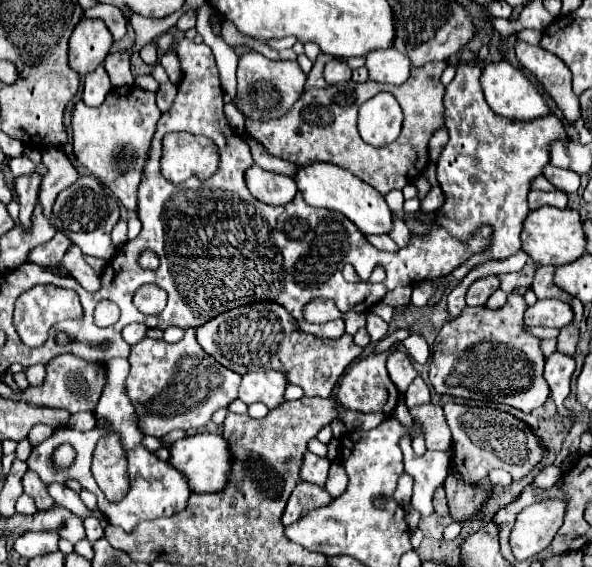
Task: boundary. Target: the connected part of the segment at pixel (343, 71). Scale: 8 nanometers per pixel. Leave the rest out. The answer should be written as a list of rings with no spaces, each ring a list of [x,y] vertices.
[[[329,61],[325,67],[325,79],[329,85],[337,85],[351,79],[351,69],[341,61]]]

